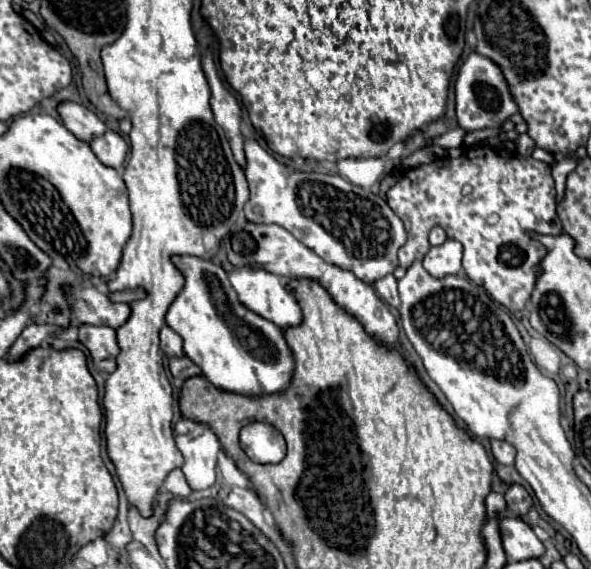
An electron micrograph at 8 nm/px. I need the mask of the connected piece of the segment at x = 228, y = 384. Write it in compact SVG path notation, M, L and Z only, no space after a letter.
M172 256L172 264L184 276L184 286L166 312L166 324L182 336L184 354L200 366L202 374L216 388L246 396L286 390L294 360L282 330L238 302L222 266L200 256Z

